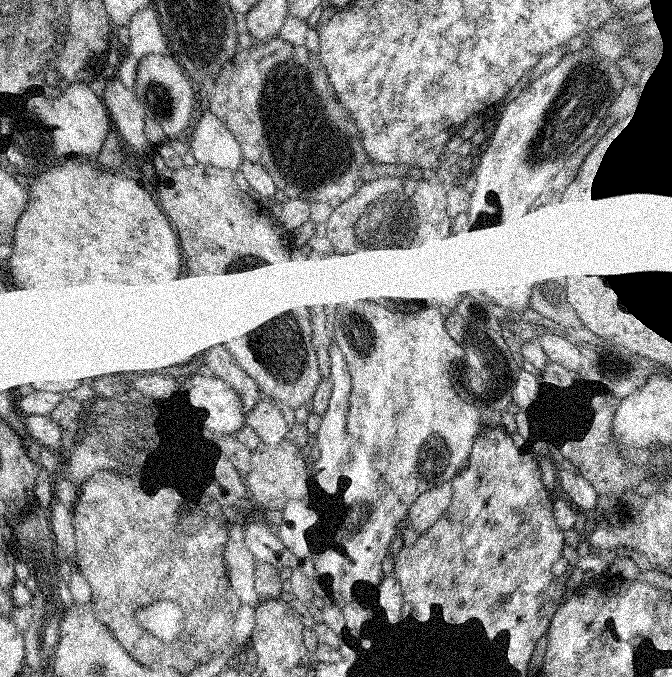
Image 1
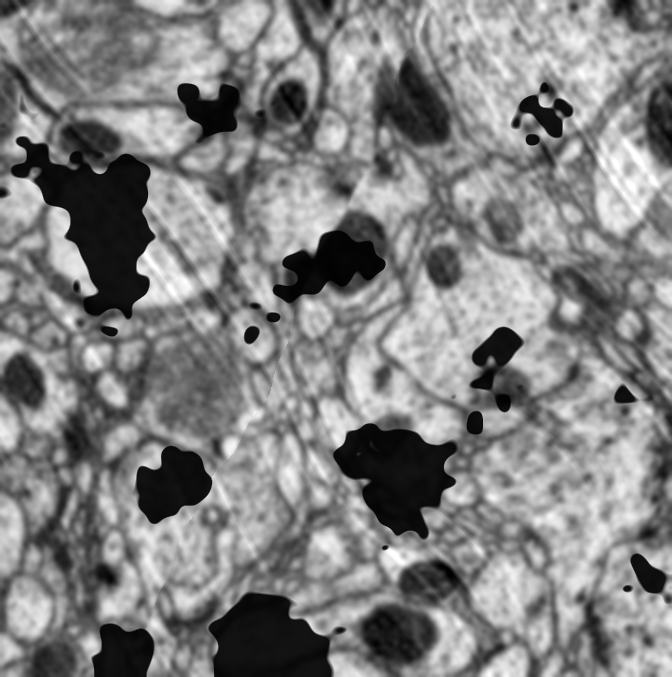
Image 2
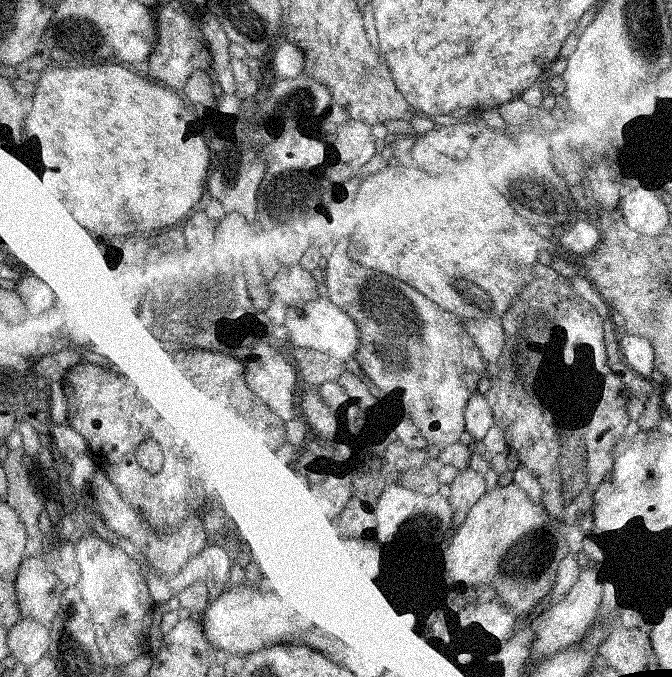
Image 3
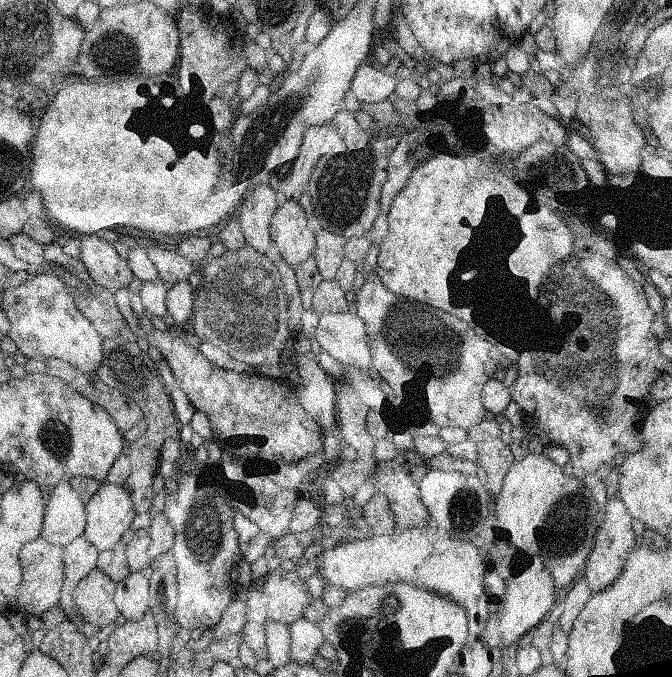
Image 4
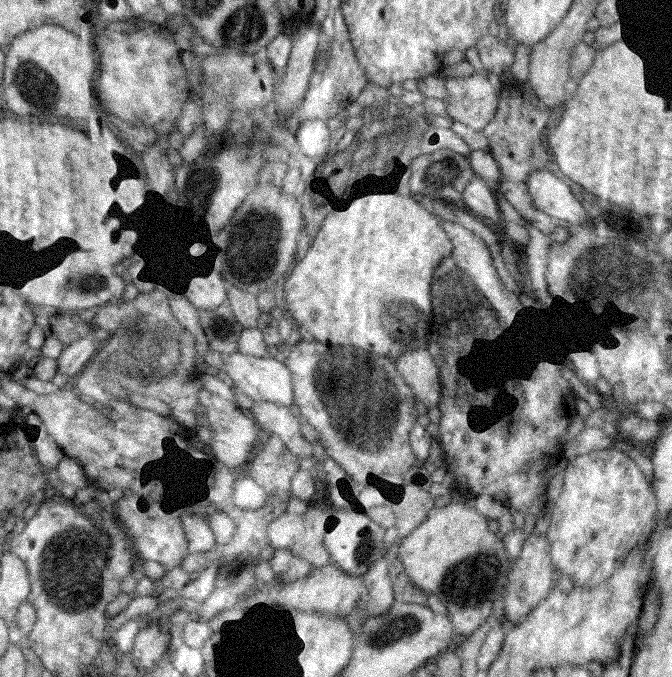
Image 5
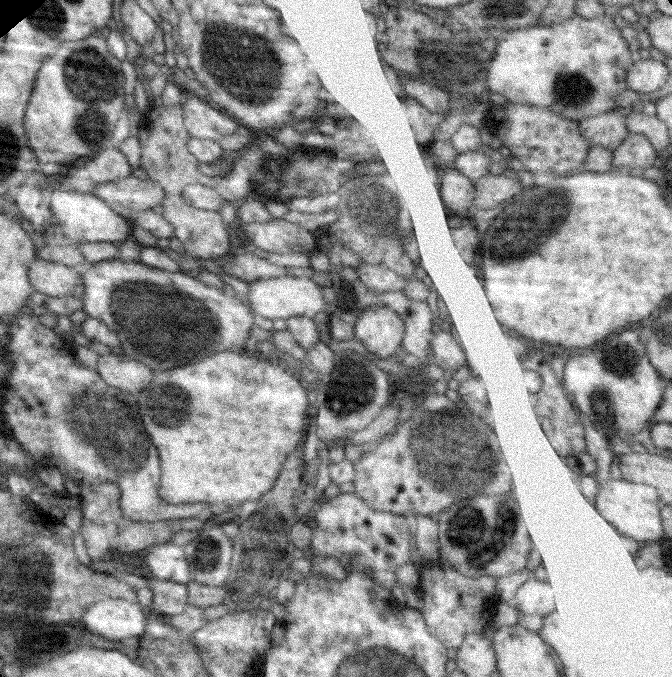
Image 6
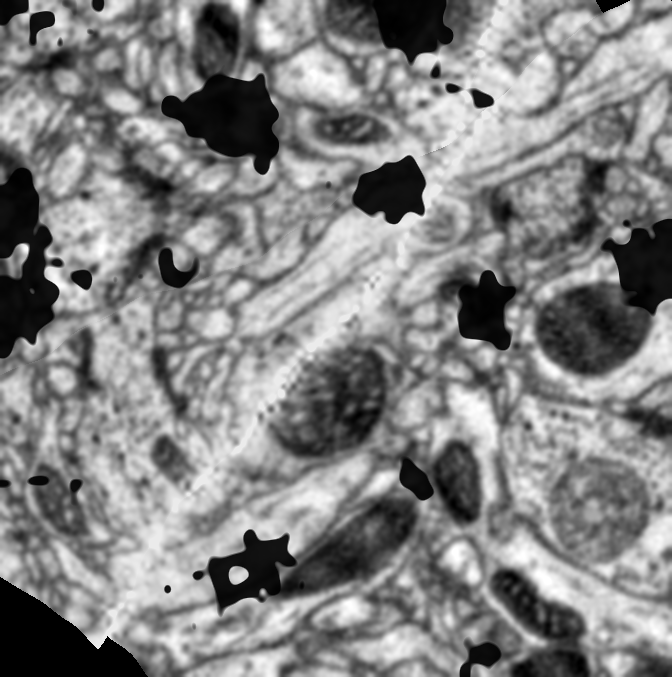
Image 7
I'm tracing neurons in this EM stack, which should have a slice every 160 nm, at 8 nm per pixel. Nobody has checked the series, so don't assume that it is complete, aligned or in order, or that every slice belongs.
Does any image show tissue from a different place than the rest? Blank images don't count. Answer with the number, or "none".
7

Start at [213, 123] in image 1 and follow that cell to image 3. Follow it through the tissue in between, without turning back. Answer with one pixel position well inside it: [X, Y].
[288, 61]

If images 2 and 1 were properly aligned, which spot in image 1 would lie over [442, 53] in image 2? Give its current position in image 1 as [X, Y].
[341, 103]

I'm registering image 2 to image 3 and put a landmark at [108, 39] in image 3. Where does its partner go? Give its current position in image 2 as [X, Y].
[138, 139]

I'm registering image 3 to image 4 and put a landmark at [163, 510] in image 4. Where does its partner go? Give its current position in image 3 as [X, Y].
[54, 537]

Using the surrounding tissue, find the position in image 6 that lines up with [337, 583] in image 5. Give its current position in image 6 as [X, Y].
[61, 179]

